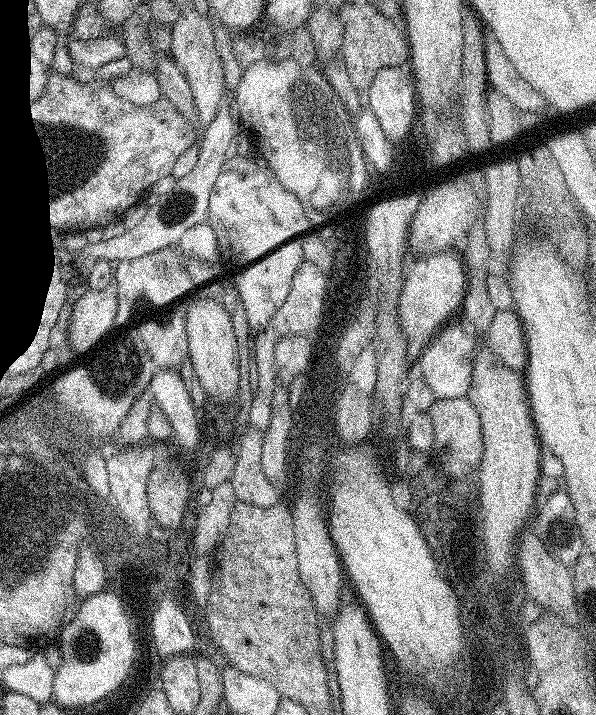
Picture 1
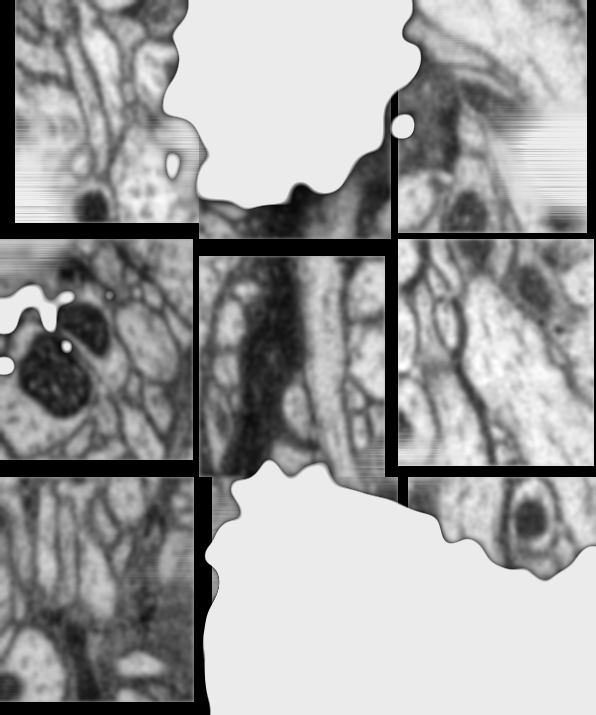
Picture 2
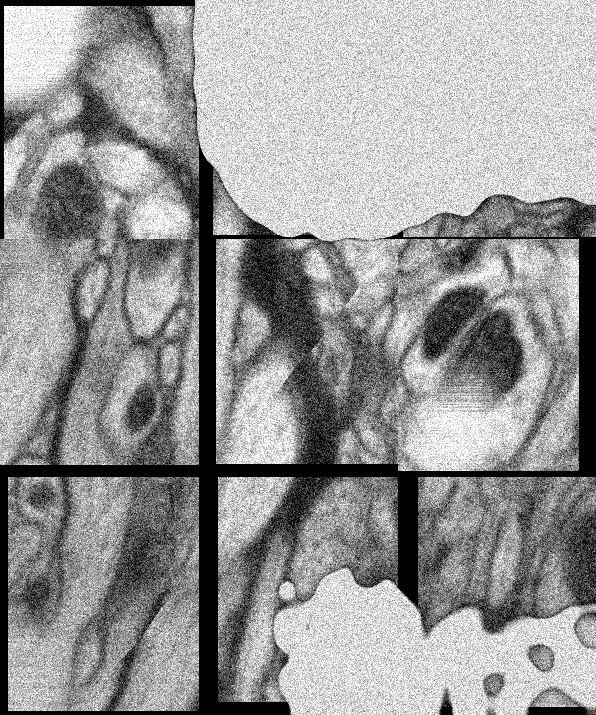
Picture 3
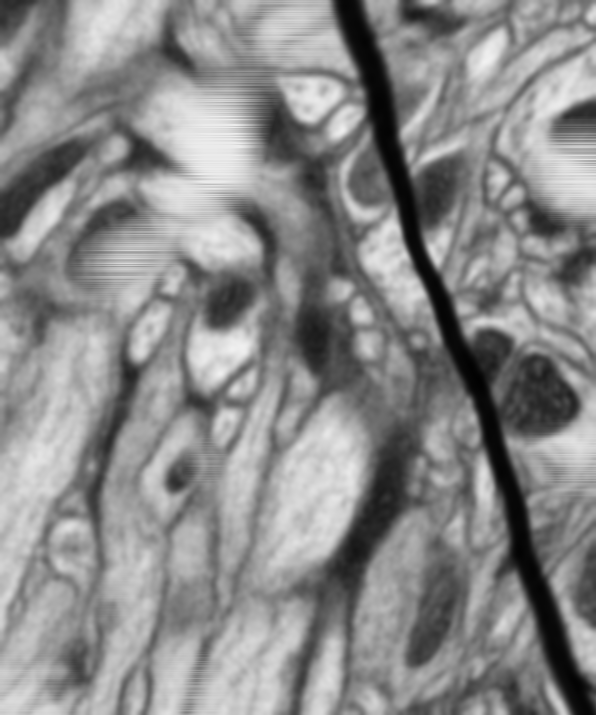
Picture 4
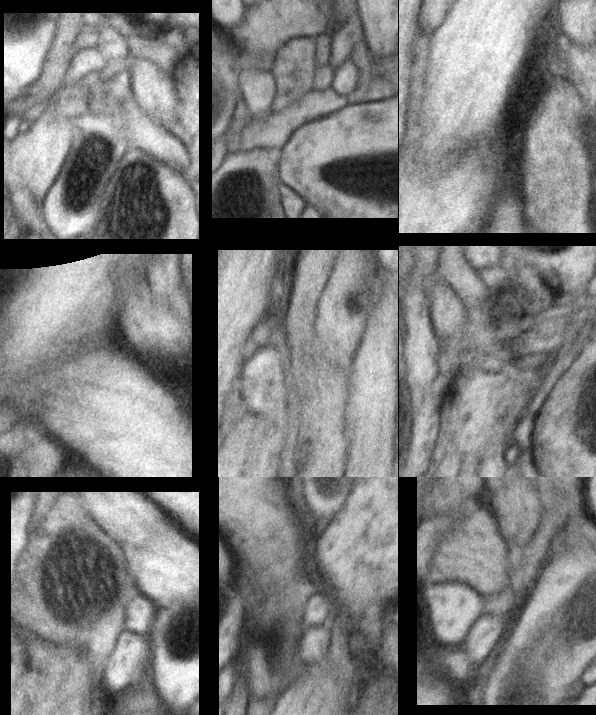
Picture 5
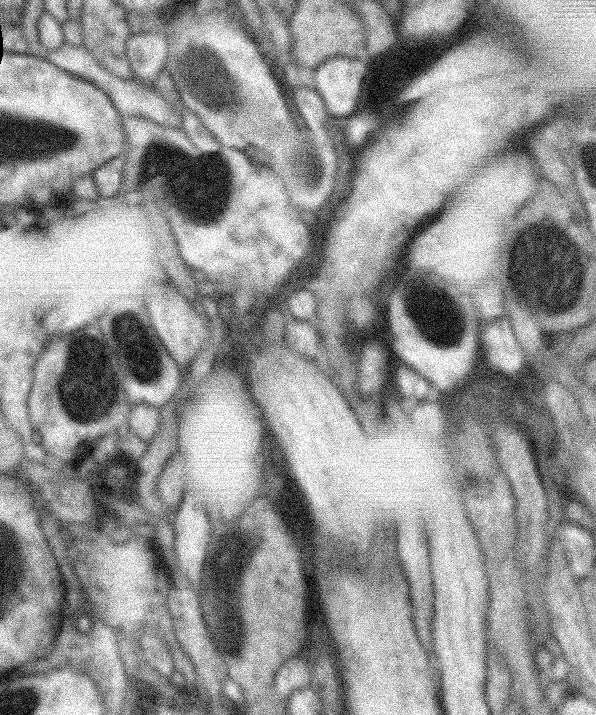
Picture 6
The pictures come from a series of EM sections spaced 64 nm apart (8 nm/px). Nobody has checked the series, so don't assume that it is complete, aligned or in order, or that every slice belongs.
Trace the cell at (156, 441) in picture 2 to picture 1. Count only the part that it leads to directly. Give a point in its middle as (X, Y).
(167, 389)

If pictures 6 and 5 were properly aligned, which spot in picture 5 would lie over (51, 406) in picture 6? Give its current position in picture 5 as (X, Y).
(176, 233)

